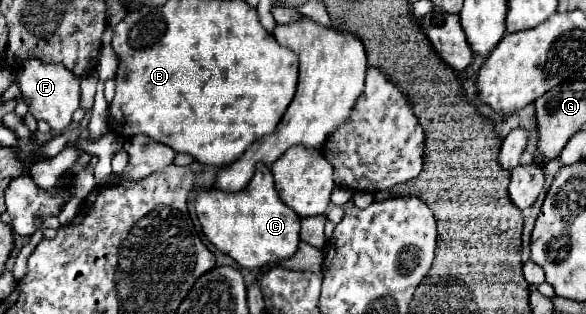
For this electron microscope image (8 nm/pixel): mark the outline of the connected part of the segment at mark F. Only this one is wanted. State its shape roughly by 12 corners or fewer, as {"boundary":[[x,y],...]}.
{"boundary":[[28,59],[18,71],[28,113],[62,133],[80,107],[80,79]]}

